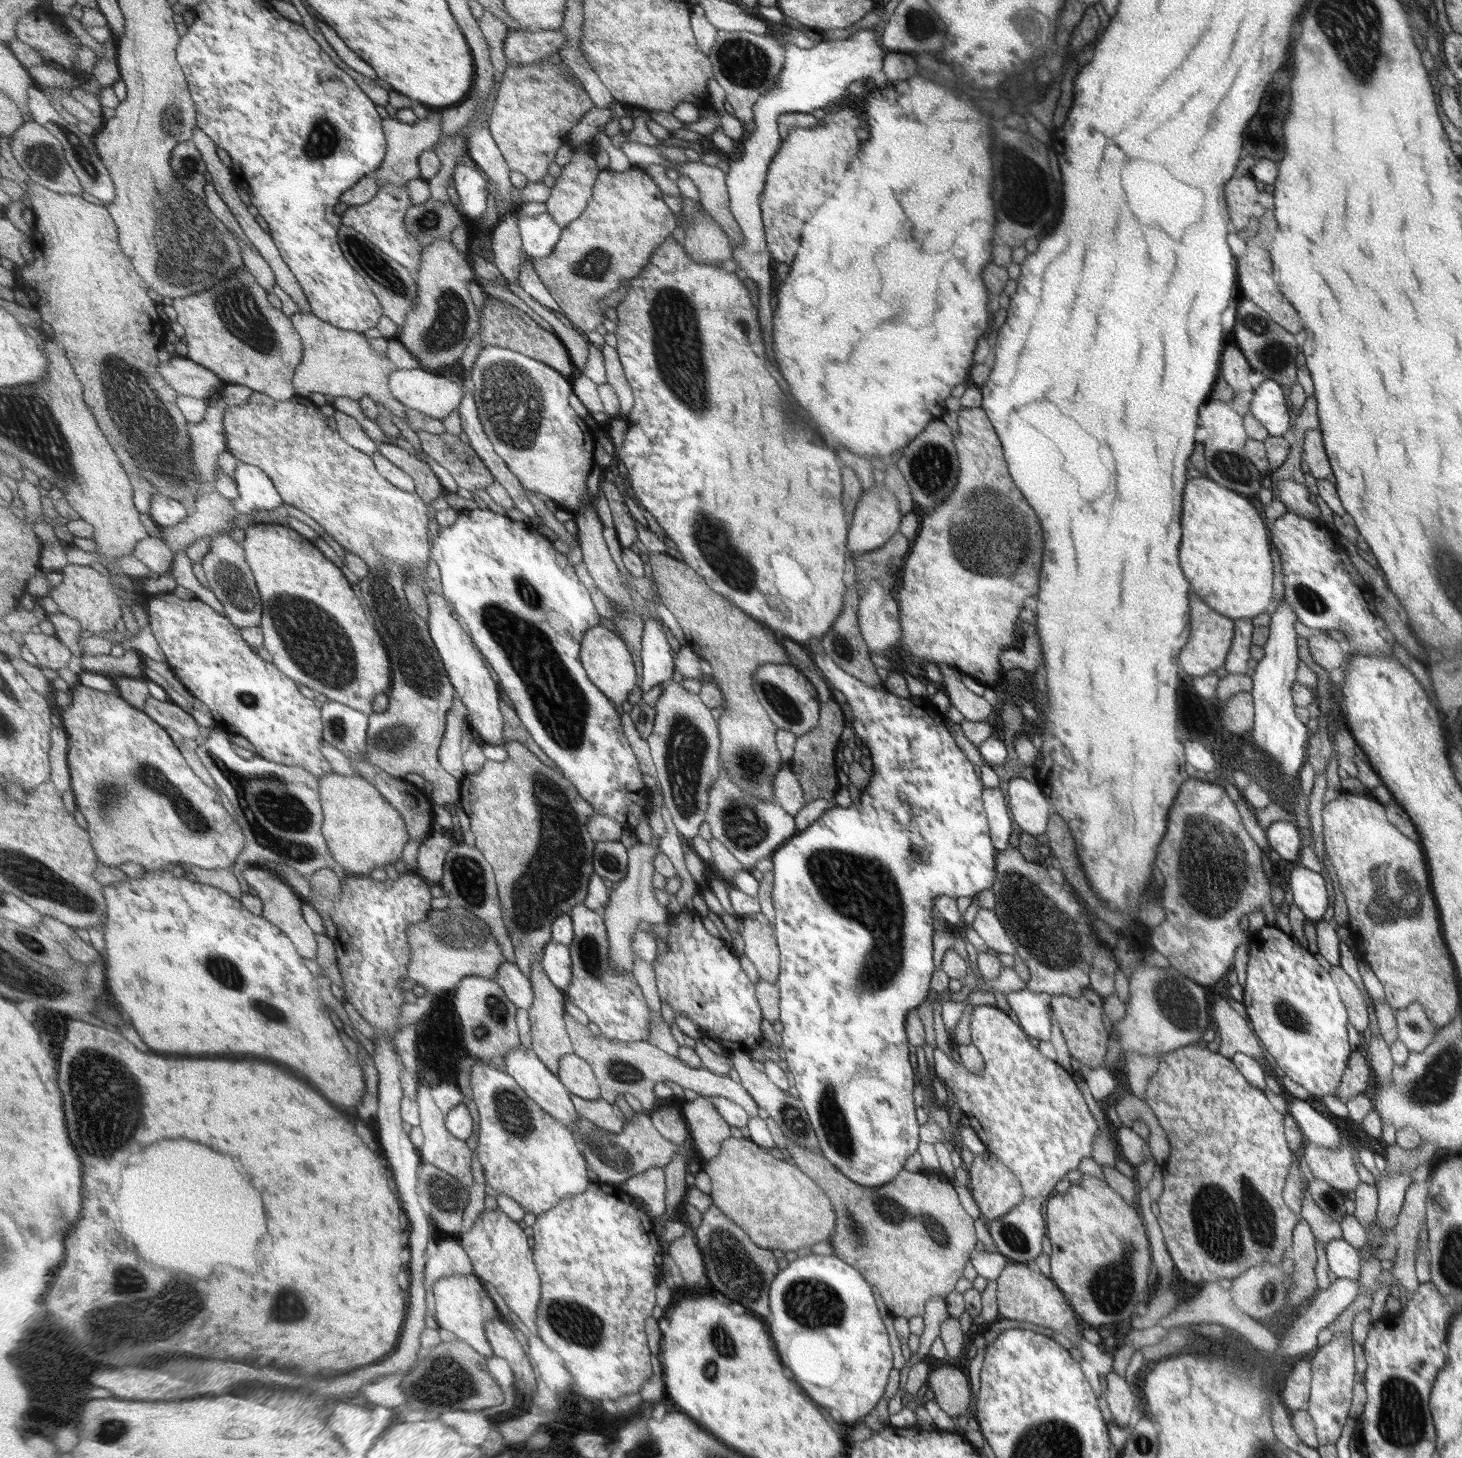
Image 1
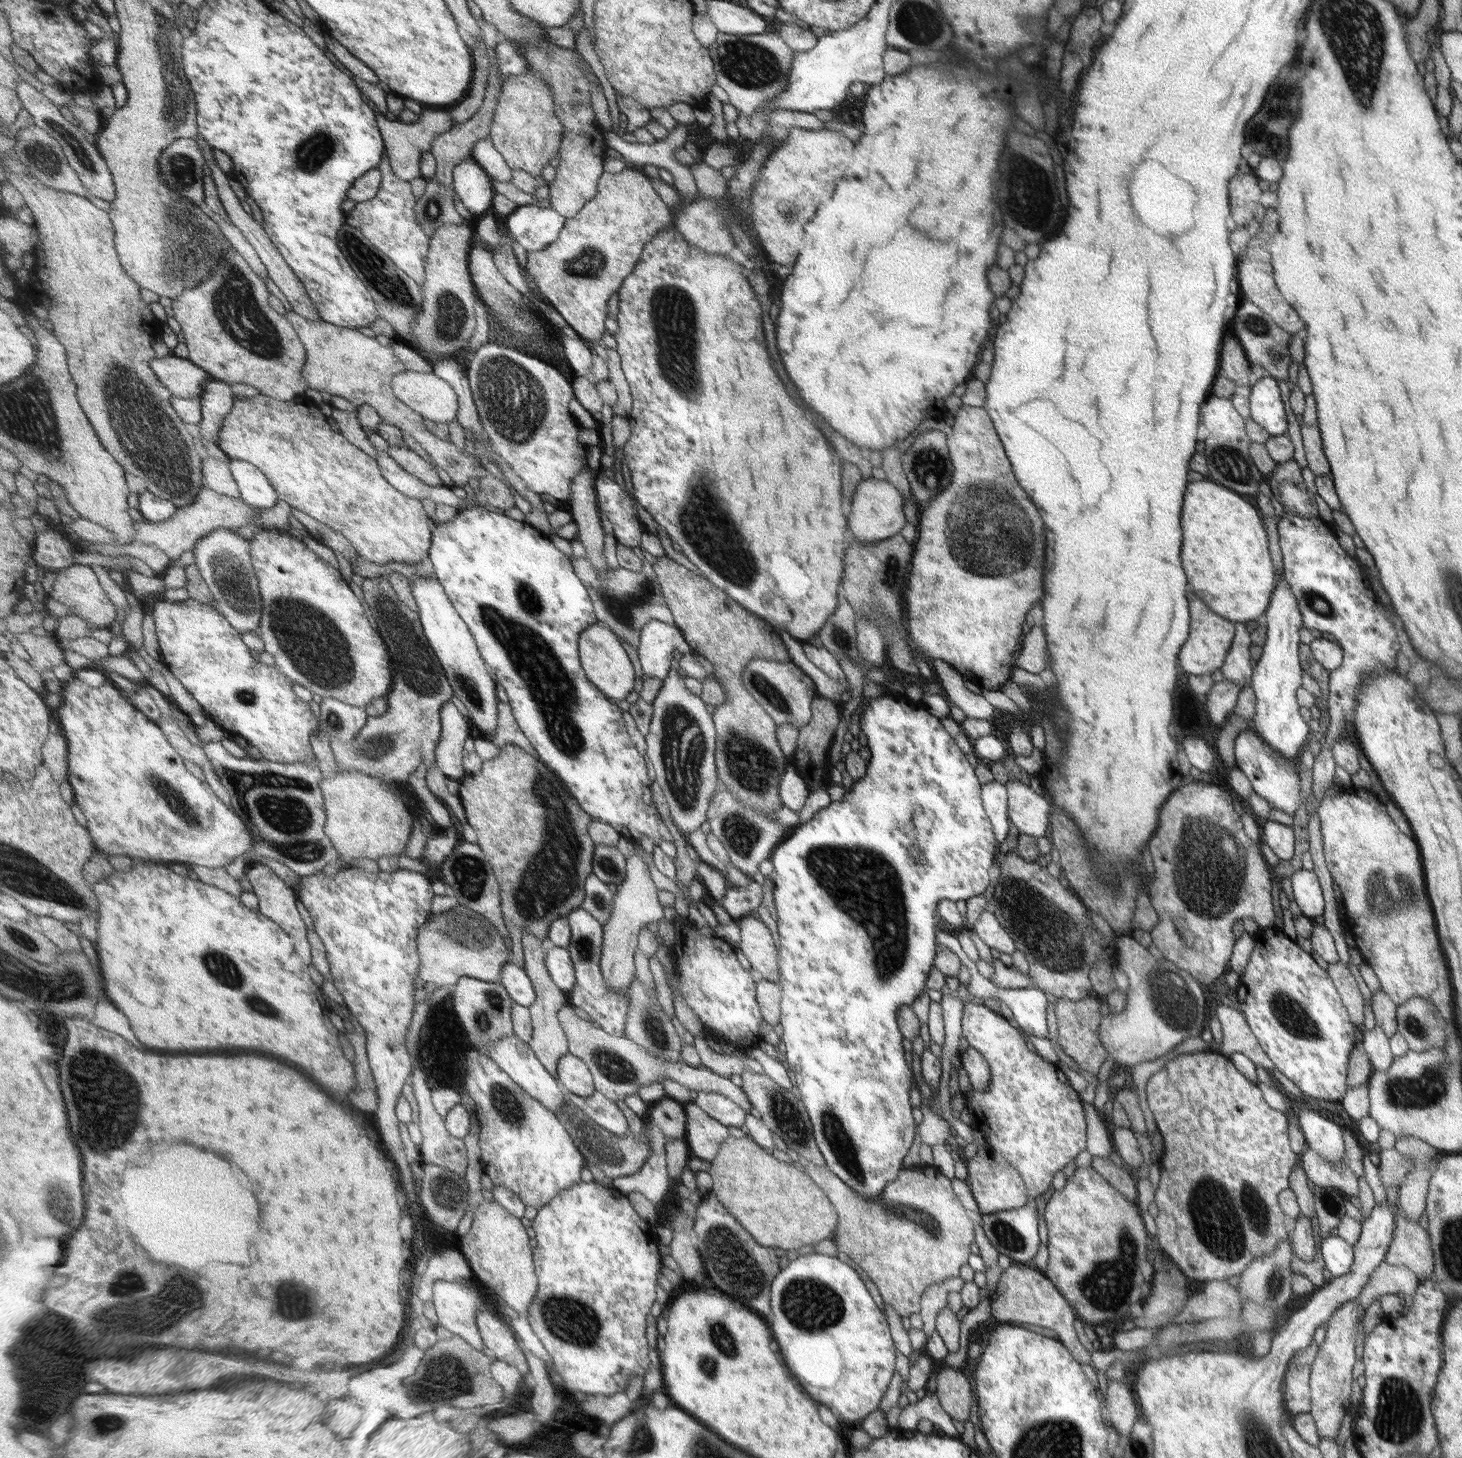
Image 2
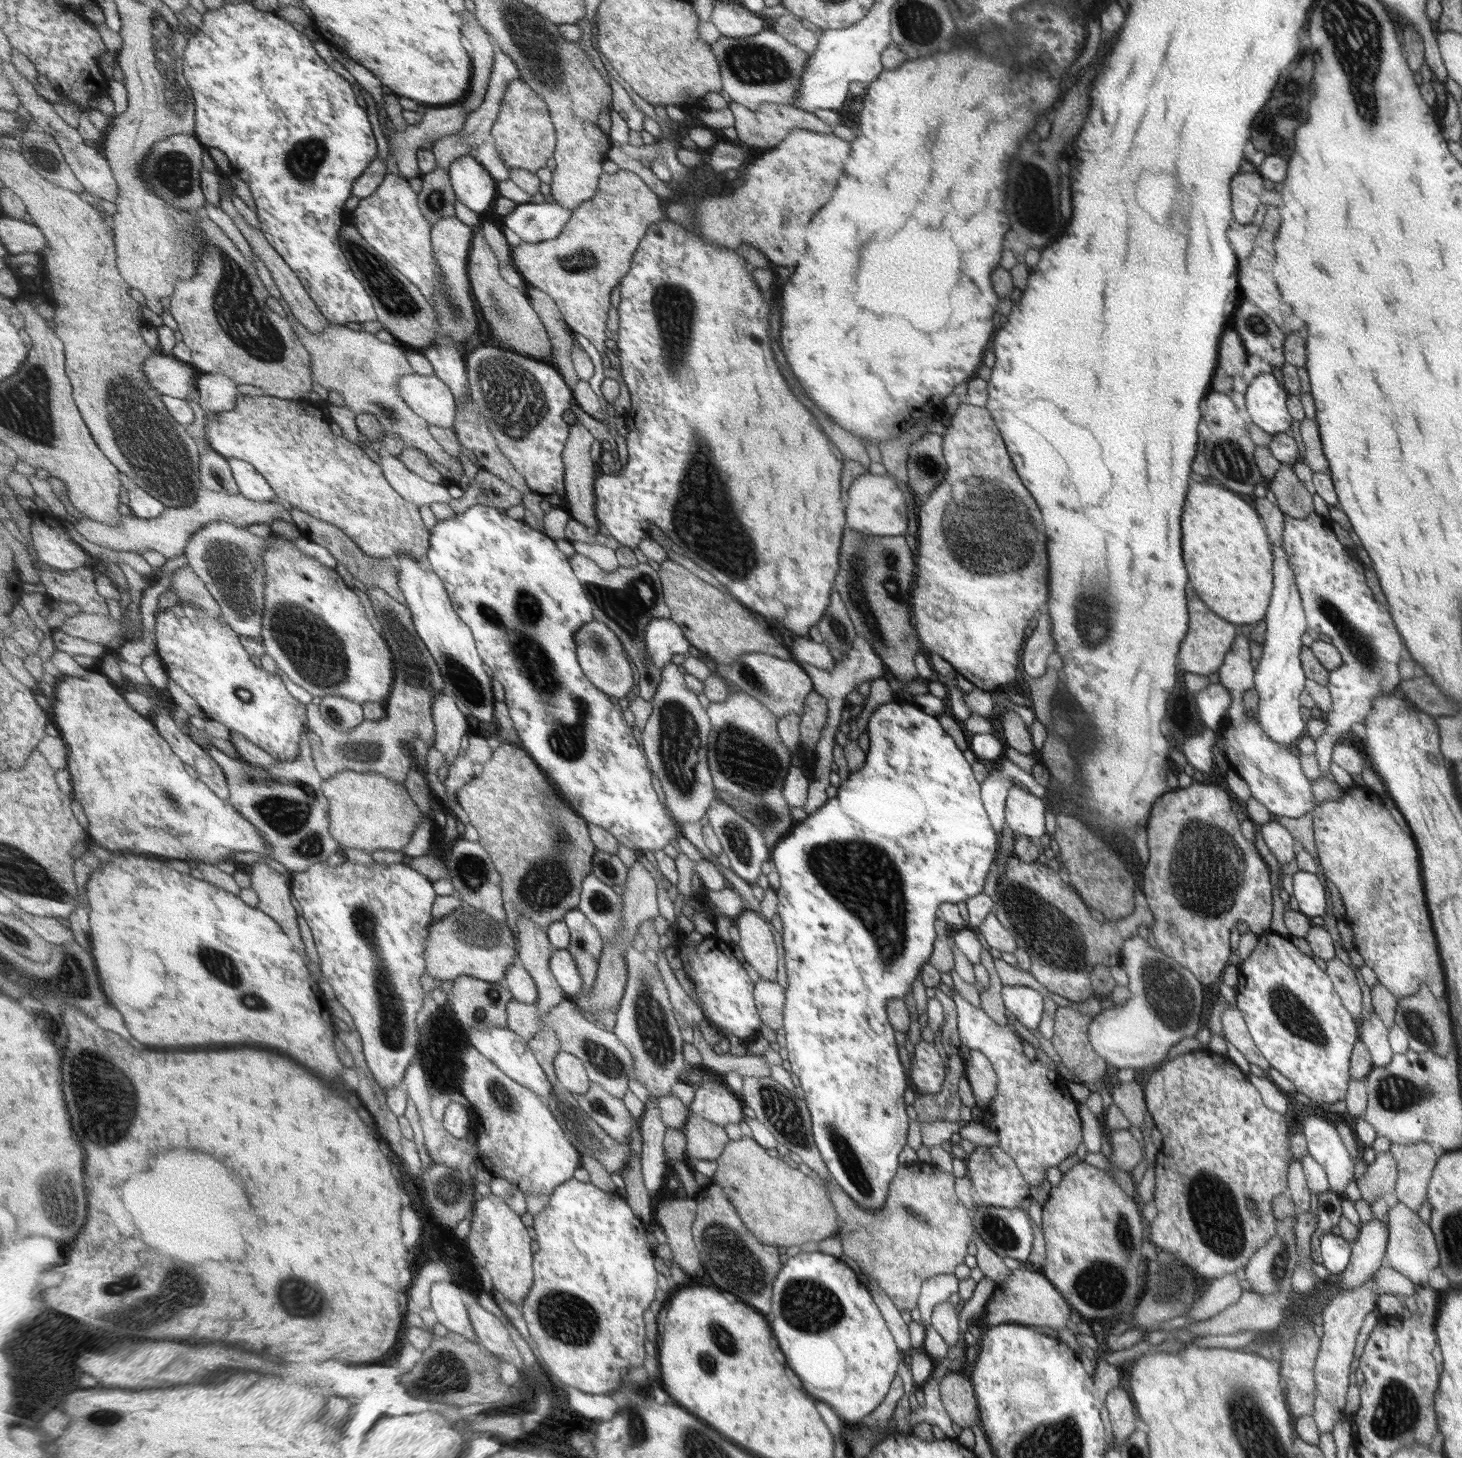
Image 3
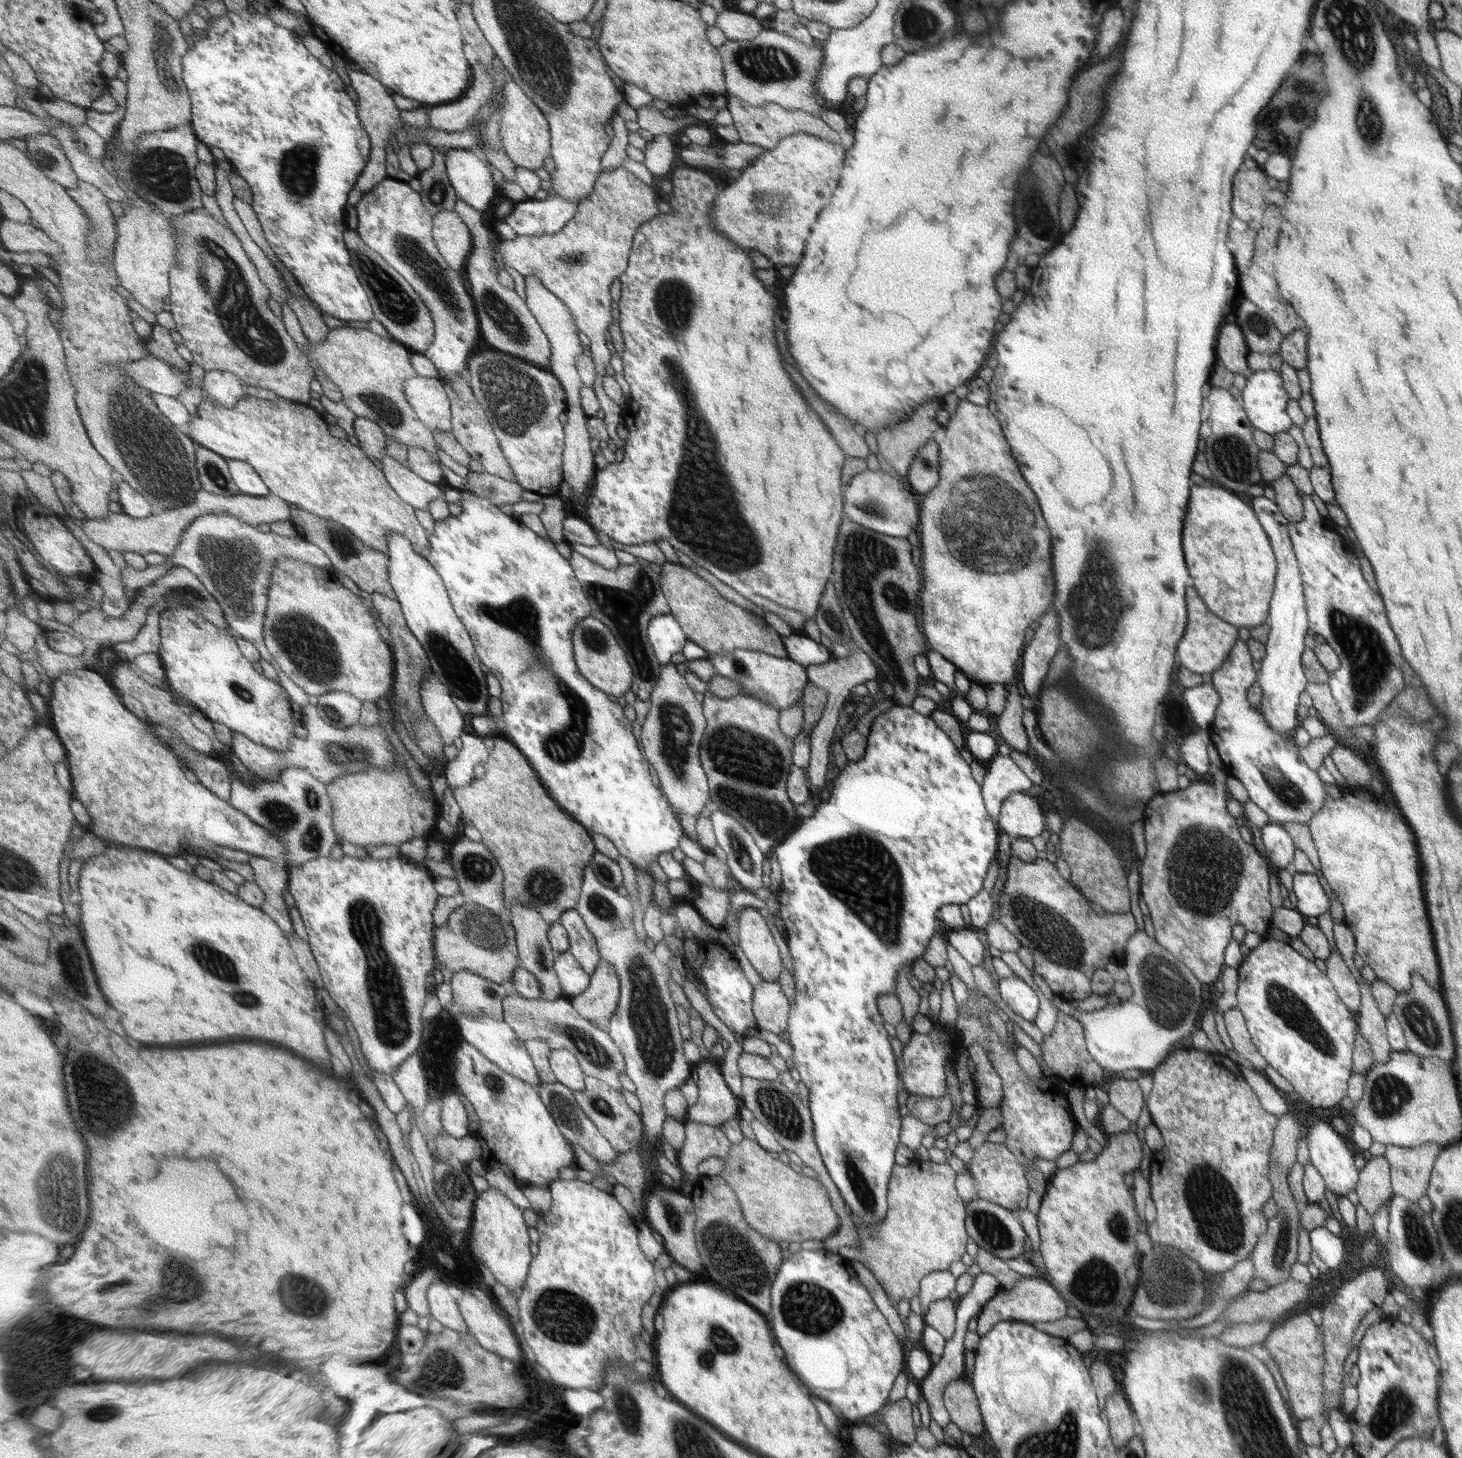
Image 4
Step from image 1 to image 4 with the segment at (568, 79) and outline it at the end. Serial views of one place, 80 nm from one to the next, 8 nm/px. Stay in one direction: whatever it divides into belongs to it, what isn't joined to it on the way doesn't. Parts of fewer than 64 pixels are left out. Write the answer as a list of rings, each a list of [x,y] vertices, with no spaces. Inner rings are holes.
[[[509,79],[505,83],[504,93],[506,103],[503,107],[500,127],[509,156],[519,167],[532,171],[543,168],[547,156],[552,156],[552,134],[547,117],[515,81]]]

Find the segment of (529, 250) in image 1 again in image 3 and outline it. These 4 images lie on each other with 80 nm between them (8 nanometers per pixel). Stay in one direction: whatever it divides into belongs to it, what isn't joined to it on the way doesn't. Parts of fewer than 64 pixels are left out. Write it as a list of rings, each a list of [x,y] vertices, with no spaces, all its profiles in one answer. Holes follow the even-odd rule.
[[[557,201],[525,203],[503,218],[503,226],[513,229],[525,242],[537,244],[558,239],[574,211]]]

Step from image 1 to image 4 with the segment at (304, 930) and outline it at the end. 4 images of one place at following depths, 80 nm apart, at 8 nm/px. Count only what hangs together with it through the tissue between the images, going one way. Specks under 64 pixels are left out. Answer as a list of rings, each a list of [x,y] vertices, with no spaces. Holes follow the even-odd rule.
[[[251,855],[249,864],[253,868],[255,881],[265,894],[261,908],[270,914],[287,935],[292,935],[293,922],[289,916],[291,898],[287,890],[291,887],[290,869],[285,863]]]

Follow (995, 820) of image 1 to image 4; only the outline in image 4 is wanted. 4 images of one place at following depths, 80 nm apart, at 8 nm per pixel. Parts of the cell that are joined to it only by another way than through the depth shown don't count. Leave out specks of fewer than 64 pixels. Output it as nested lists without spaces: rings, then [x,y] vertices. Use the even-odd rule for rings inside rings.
[[[995,754],[987,762],[981,784],[983,802],[986,802],[986,811],[990,818],[997,820],[1003,800],[1011,793],[1029,790],[1032,782],[1009,756]]]

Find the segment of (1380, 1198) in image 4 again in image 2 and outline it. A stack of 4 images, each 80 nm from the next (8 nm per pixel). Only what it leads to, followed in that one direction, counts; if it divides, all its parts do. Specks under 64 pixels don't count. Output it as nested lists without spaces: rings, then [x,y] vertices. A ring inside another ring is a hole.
[[[1379,1149],[1379,1162],[1376,1165],[1381,1186],[1385,1189],[1388,1202],[1396,1202],[1396,1186],[1411,1168],[1412,1160],[1401,1156],[1395,1149]]]

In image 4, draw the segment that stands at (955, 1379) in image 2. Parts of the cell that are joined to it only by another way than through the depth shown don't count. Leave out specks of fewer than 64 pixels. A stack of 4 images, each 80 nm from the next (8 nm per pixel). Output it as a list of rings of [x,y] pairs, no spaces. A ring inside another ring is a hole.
[[[952,1380],[943,1391],[943,1405],[950,1416],[950,1421],[971,1437],[983,1434],[983,1424],[975,1400],[974,1390],[966,1381]]]

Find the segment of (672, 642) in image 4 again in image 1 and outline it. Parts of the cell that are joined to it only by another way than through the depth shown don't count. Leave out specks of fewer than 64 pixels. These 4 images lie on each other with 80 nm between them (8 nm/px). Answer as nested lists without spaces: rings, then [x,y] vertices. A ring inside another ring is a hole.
[[[654,618],[644,622],[642,636],[641,690],[647,692],[653,686],[666,684],[673,678],[676,669],[676,658],[669,644],[667,632]]]

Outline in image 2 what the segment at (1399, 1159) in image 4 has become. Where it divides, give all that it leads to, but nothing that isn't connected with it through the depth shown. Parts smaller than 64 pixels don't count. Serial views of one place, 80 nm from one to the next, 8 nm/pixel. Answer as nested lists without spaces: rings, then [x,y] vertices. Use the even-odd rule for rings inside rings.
[[[1412,1136],[1395,1139],[1394,1149],[1412,1160],[1411,1168],[1398,1184],[1397,1206],[1408,1219],[1417,1221],[1424,1212],[1431,1170],[1440,1153]]]

